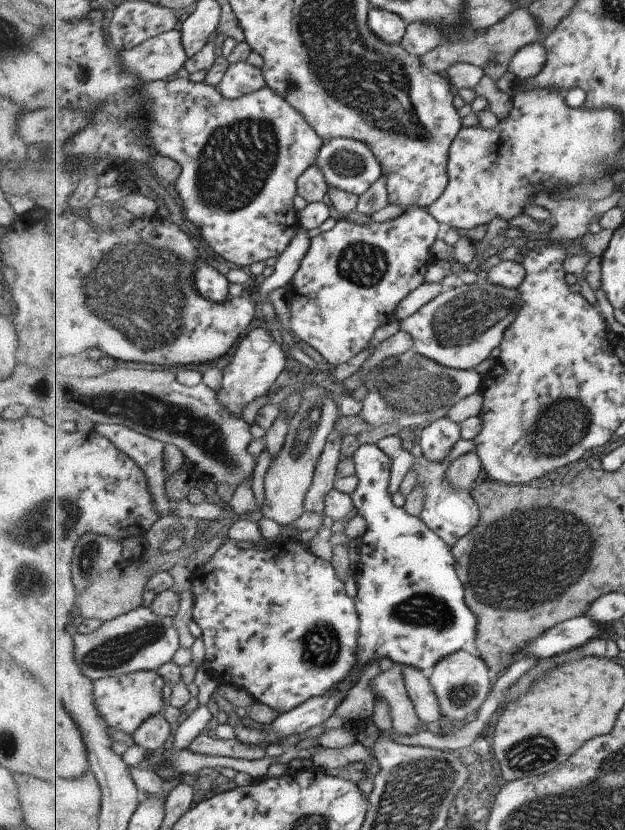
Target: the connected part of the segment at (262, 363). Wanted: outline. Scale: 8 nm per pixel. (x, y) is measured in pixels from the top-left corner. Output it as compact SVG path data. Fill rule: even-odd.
M266 326L254 328L240 342L235 353L234 360L223 372L223 385L217 390L220 402L238 418L244 418L244 412L250 404L254 404L260 398L266 398L268 390L274 390L274 384L280 380L280 374L286 370L288 358L286 345L281 341L278 333L268 330Z

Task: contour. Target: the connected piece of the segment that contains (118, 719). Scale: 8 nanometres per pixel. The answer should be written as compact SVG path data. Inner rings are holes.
M140 671L104 678L94 683L94 696L100 714L106 722L125 733L134 735L152 716L158 716L164 711L166 702L166 687L168 679L160 672Z

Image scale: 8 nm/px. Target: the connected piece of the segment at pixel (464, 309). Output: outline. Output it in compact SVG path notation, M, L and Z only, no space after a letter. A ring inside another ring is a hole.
M489 279L474 284L461 282L454 288L444 289L434 300L408 318L399 320L400 331L410 332L414 338L415 348L428 358L454 369L475 369L490 358L492 350L501 348L508 328L514 322L518 322L516 318L520 316L522 308L524 308L524 298L520 288L506 288L506 286L494 284Z

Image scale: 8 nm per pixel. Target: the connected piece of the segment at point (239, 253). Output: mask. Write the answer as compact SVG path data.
M182 74L170 80L149 82L144 86L140 86L138 92L142 94L144 104L146 104L146 114L144 114L146 116L146 126L144 126L142 134L144 134L146 142L157 145L160 155L170 156L170 158L174 158L182 164L183 171L173 191L184 201L184 207L187 211L186 218L202 230L202 236L212 250L239 267L252 266L254 263L264 262L267 258L280 258L284 252L288 251L290 244L294 242L294 238L298 236L298 232L302 227L299 211L294 208L294 198L299 194L300 180L302 175L318 162L318 156L320 156L326 142L321 133L306 120L306 116L302 116L302 112L298 112L298 108L290 100L286 100L282 93L276 92L272 87L266 87L260 92L230 100L220 92L220 86L208 84L206 81L192 81L188 78L188 74Z

